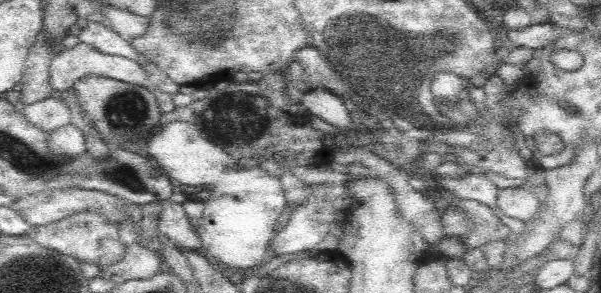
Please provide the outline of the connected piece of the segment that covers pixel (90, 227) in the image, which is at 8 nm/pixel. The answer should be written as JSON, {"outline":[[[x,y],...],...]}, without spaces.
{"outline":[[[80,211],[70,217],[47,225],[30,227],[27,234],[39,245],[54,250],[62,255],[76,258],[80,263],[97,265],[101,271],[117,264],[125,254],[125,247],[120,242],[120,227],[109,219],[93,211]]]}

